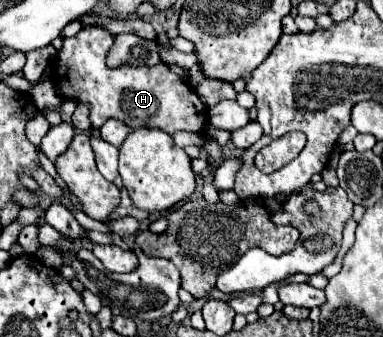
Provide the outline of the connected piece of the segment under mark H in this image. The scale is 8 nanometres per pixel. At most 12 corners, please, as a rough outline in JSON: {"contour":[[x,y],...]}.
{"contour":[[112,35],[64,39],[52,81],[92,127],[204,133],[208,107],[168,65],[108,69]]}

